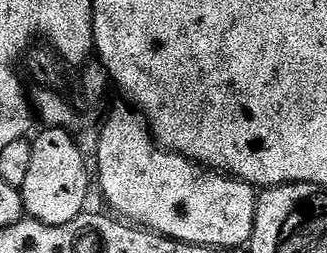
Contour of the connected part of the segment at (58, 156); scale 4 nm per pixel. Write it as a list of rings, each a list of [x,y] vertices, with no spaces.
[[[46,127],[43,135],[38,140],[33,140],[32,169],[28,169],[28,178],[20,189],[22,200],[26,206],[26,215],[49,227],[63,227],[68,225],[76,217],[80,217],[87,210],[86,198],[90,195],[90,183],[92,187],[92,171],[86,168],[86,159],[78,148],[78,143],[73,139],[74,135],[69,130]]]

